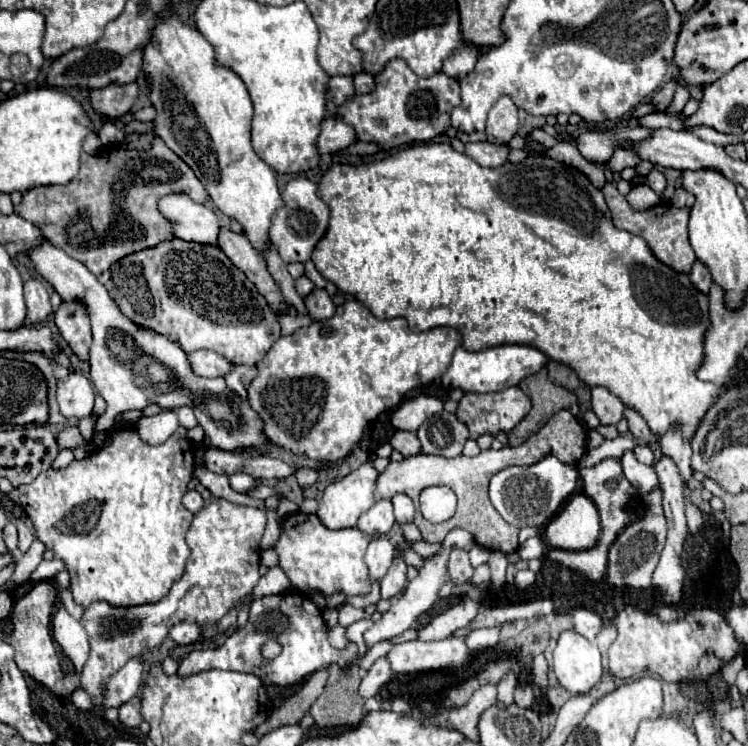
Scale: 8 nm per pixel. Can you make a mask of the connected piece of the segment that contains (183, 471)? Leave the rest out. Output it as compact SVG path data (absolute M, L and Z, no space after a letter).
M179 427L179 431L171 439L167 439L163 445L157 445L157 447L145 445L139 439L139 435L137 435L135 429L121 429L121 431L115 433L113 443L109 447L103 447L103 449L93 451L83 461L73 461L65 469L59 469L59 471L47 469L35 481L31 481L27 485L21 485L17 489L17 499L25 507L29 519L33 521L33 525L37 529L37 537L45 543L47 549L51 549L55 553L57 559L61 559L61 561L67 563L67 571L71 575L71 591L73 591L73 599L75 599L77 605L87 607L87 605L91 605L91 601L111 601L111 605L145 605L145 603L161 601L169 593L171 585L175 581L179 581L179 577L183 575L187 557L191 555L191 551L189 551L189 547L185 543L185 535L187 535L189 523L193 519L193 513L189 513L181 505L181 499L183 499L183 495L187 491L187 485L189 485L189 481L193 477L193 467L195 467L195 449L185 439L185 429L183 427Z

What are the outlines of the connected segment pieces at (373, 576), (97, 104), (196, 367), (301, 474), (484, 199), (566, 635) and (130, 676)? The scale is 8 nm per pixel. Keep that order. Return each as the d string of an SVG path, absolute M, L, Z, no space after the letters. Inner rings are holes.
M377 537L369 543L367 553L365 553L365 565L369 569L371 583L377 583L383 579L383 575L387 573L393 561L393 551L395 547L389 543L387 537Z
M131 83L125 87L109 85L105 89L93 89L89 93L89 103L91 103L91 109L99 115L123 117L131 109L137 93L139 93L137 83Z
M207 349L189 353L189 359L193 363L193 371L199 377L223 377L233 369L231 361L227 361L225 357L219 357L219 353L215 353L215 351L207 351Z
M299 467L297 473L295 473L295 477L297 477L297 481L299 481L301 487L311 487L317 481L319 471L313 469L313 467Z
M419 143L419 145L405 147L405 149L393 153L393 155L389 155L389 157L385 157L385 159L371 161L371 163L363 163L363 165L341 165L341 163L337 163L337 165L329 167L327 173L321 177L319 187L317 187L317 193L319 193L319 199L323 199L323 201L327 203L327 207L329 207L329 211L331 211L331 217L329 217L327 233L325 233L325 235L321 237L321 241L317 243L317 247L315 247L313 255L311 255L311 261L315 263L317 271L319 271L327 281L335 283L337 289L341 289L343 293L349 293L349 295L353 295L357 301L361 301L367 309L373 311L373 315L375 315L377 319L405 317L405 319L409 321L409 327L411 327L413 331L429 331L429 329L435 329L435 327L455 327L455 329L459 329L459 331L463 333L463 347L469 349L469 351L481 351L481 349L495 347L495 345L503 345L503 343L519 343L519 345L537 347L537 349L543 351L547 357L551 357L551 359L555 359L555 361L559 361L559 363L565 363L565 365L569 365L573 371L577 371L579 379L585 381L589 387L595 387L595 385L607 387L613 395L617 395L617 397L623 401L625 407L631 407L631 409L635 409L637 413L641 413L641 417L647 421L649 429L651 429L655 435L663 435L671 425L681 425L683 437L685 437L685 439L691 439L693 433L695 433L695 429L697 429L697 425L699 425L699 421L701 421L701 417L705 415L705 411L713 405L715 397L725 389L725 387L717 387L717 385L713 385L713 383L699 381L699 379L695 377L695 371L697 371L697 367L699 367L701 361L703 361L703 333L705 333L707 323L709 323L709 321L707 321L707 295L699 293L699 291L691 285L691 281L689 281L687 275L677 273L677 271L673 271L671 267L663 265L661 261L657 261L657 259L653 257L651 249L647 247L647 243L645 243L641 237L637 237L637 235L633 235L633 233L627 233L627 231L619 231L619 229L613 225L613 221L611 221L611 213L609 213L609 209L607 209L607 205L605 205L603 193L601 193L597 187L593 187L591 181L589 181L581 171L577 171L577 169L573 169L573 167L567 167L567 165L563 165L563 163L557 163L557 161L553 161L553 159L549 159L549 157L537 157L537 159L527 157L527 159L523 159L523 161L519 161L519 163L507 161L507 163L503 163L501 167L487 169L487 167L477 165L477 163L475 163L471 157L467 157L465 153L455 151L449 143Z
M563 631L553 651L553 673L567 693L589 693L603 675L603 661L597 645L575 631Z
M139 659L127 661L105 685L105 703L103 707L119 707L127 703L127 695L137 693L143 679L143 665Z

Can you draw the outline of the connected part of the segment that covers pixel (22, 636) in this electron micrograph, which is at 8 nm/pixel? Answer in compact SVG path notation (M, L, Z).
M49 581L37 583L25 597L21 597L11 613L13 633L3 635L5 641L15 649L15 663L19 669L27 675L31 675L35 681L43 683L47 689L51 689L59 697L69 697L75 689L79 689L79 675L67 675L59 667L57 651L53 647L51 637L51 615L57 601L57 591Z

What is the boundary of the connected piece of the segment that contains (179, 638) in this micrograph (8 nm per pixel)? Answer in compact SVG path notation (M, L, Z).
M183 621L183 623L177 623L177 625L171 627L169 637L171 637L175 643L179 643L179 645L189 645L189 643L197 641L199 631L201 631L201 627L199 627L197 623Z

